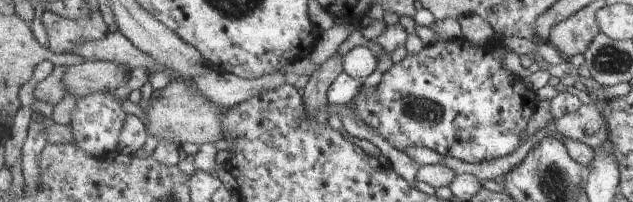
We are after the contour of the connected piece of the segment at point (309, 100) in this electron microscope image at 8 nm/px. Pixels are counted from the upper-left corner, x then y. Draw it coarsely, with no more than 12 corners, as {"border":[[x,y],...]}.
{"border":[[335,54],[318,65],[303,103],[315,113],[329,106],[328,92],[344,71]]}

